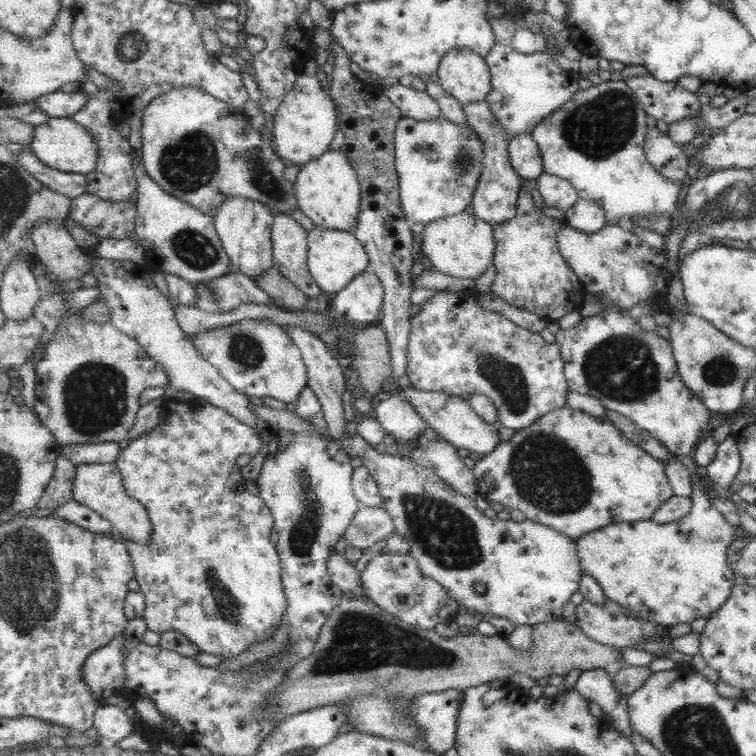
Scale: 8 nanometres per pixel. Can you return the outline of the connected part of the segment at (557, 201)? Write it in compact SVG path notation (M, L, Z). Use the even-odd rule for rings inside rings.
M542 173L536 182L543 202L552 208L568 210L579 199L577 190L570 182L553 174Z

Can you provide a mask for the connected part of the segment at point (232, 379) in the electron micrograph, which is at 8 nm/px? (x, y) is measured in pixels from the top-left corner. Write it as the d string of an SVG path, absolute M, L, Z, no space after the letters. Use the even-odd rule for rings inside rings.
M258 318L236 325L202 331L190 338L202 356L214 366L238 391L256 398L274 398L294 406L309 386L309 367L305 356L288 330L270 319Z

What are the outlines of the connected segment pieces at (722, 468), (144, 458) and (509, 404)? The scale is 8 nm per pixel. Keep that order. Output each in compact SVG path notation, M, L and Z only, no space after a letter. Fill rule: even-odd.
M730 435L719 445L714 460L706 467L706 474L708 472L707 475L727 493L730 483L740 470L740 465L737 438L736 435Z
M171 399L167 402L167 417L164 424L144 434L139 440L132 441L128 447L121 451L121 458L118 458L118 465L122 469L125 478L125 487L133 498L145 504L149 508L150 517L156 525L154 530L154 540L152 544L138 544L130 538L125 538L126 544L130 547L133 554L134 564L137 567L137 580L141 586L141 591L146 595L148 608L144 619L149 624L149 630L164 634L168 631L180 631L188 635L190 639L198 646L202 647L202 652L220 655L224 658L238 656L242 652L250 649L254 644L271 640L282 624L282 616L288 613L289 599L283 583L282 558L277 544L272 542L274 534L274 513L272 508L256 494L248 492L246 488L246 477L242 474L242 467L238 464L238 458L242 454L249 454L255 457L262 449L263 438L258 435L253 427L247 426L240 418L236 418L230 411L219 408L218 406L202 406L199 403L192 405L187 401L176 402Z
M471 283L464 291L438 291L421 312L412 318L409 344L409 378L420 391L458 396L486 396L497 407L498 419L504 427L515 431L526 429L538 418L567 407L569 389L563 374L560 346L548 343L540 333L516 325L501 313L487 310L478 303L480 292Z

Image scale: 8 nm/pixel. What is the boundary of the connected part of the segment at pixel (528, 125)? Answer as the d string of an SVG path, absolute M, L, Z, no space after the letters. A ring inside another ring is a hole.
M496 42L484 58L489 65L493 83L493 90L486 102L510 138L531 132L543 118L560 109L562 104L566 104L580 90L578 80L582 78L581 73L560 68L543 51L522 54L510 44Z

